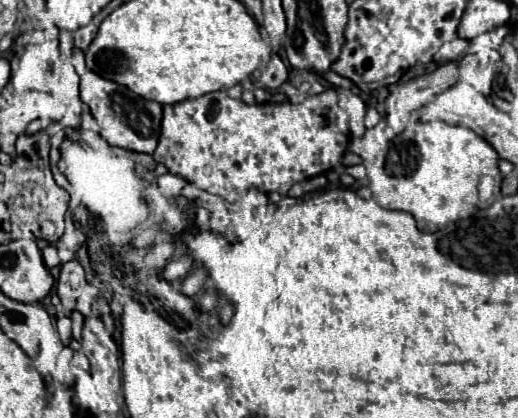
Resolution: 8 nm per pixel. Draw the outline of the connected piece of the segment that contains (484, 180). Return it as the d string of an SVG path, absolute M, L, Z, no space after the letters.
M446 122L414 124L368 164L368 182L372 198L382 208L410 212L420 230L436 232L450 222L473 217L501 196L498 163L496 150L470 128L448 126Z

